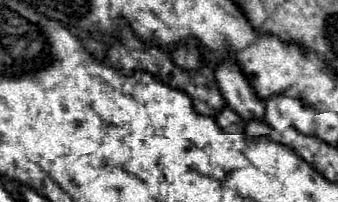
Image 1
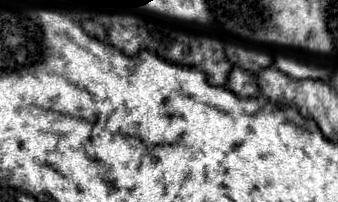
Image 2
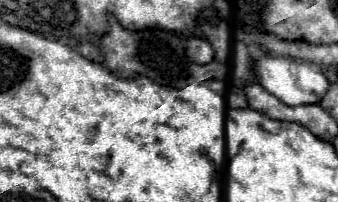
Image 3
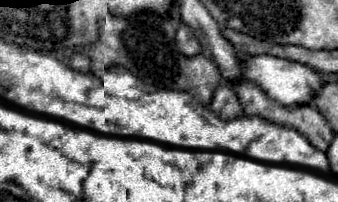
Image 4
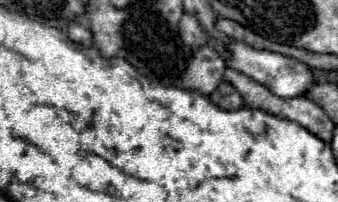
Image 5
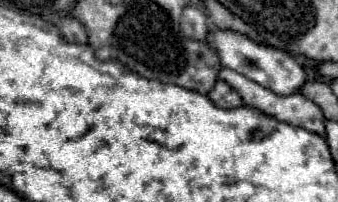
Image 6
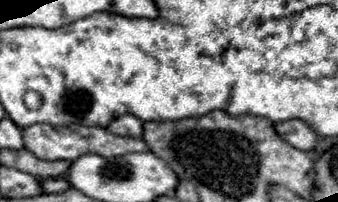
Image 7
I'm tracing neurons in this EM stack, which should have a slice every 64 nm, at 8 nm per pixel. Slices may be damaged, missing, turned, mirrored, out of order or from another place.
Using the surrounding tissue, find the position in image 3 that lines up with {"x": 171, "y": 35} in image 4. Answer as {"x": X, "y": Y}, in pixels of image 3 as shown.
{"x": 183, "y": 38}

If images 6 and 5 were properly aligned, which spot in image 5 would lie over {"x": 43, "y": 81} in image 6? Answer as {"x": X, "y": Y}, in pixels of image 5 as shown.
{"x": 43, "y": 80}

